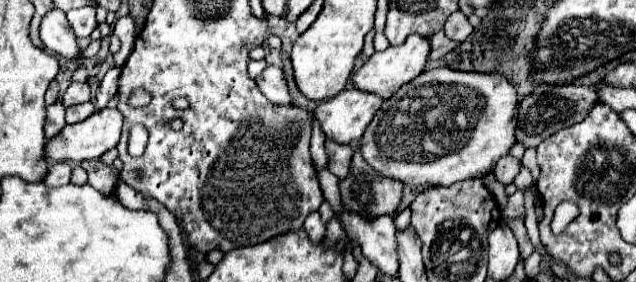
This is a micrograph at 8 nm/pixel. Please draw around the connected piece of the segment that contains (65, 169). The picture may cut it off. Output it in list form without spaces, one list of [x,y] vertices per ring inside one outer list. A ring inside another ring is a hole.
[[[66,162],[50,164],[48,166],[48,172],[46,172],[46,178],[42,182],[48,188],[58,188],[58,186],[68,184],[70,182],[70,164],[66,164]]]

